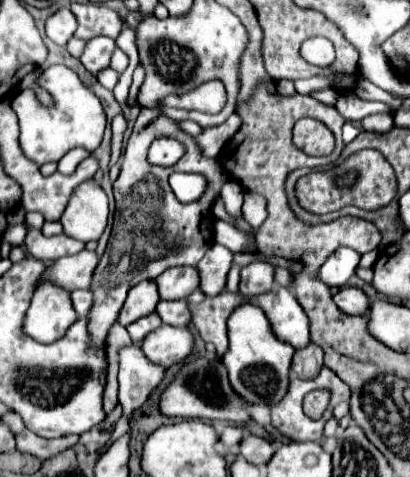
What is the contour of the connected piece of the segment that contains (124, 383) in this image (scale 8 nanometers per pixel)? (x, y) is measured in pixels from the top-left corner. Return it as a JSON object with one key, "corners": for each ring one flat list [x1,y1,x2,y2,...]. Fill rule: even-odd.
{"corners":[[127,345,127,347,119,349,119,373,117,373,117,379,119,379,119,401,123,405,123,417,117,421,111,439,103,445,101,455,121,435,125,435,129,431,127,429,129,415,147,401,149,393,161,383,163,375,165,375,165,367,149,363,135,345]]}

